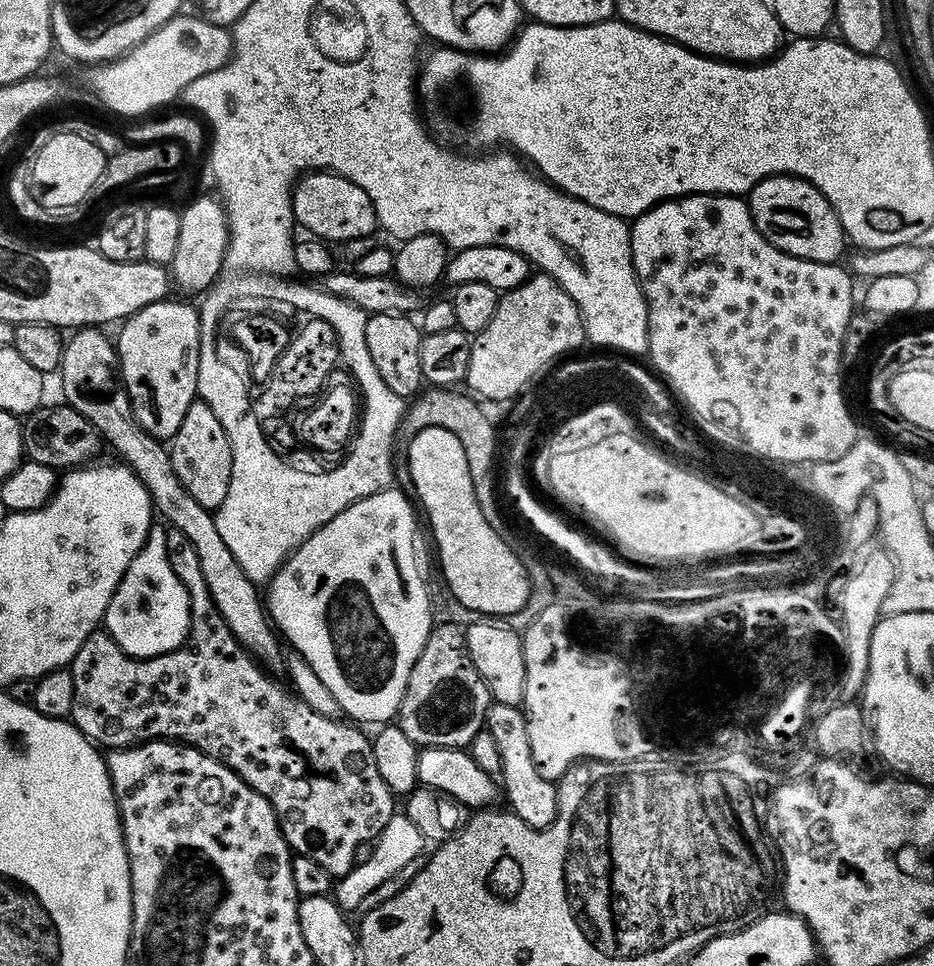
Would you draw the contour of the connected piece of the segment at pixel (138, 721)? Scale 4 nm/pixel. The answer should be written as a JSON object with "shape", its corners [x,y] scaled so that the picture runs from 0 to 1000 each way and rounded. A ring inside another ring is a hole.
{"shape":[[[187,549],[180,551],[180,577],[182,578],[182,586],[186,586],[186,594],[191,594],[195,607],[199,607],[201,619],[206,623],[206,649],[201,652],[200,664],[186,672],[185,675],[179,675],[172,679],[162,679],[158,683],[149,683],[146,679],[134,677],[126,669],[126,665],[122,665],[122,660],[117,658],[115,654],[110,652],[97,654],[92,660],[92,665],[88,665],[84,677],[79,677],[75,688],[75,695],[79,702],[79,731],[75,742],[76,748],[80,749],[81,755],[93,762],[95,766],[116,776],[139,774],[142,770],[155,770],[157,766],[187,766],[194,770],[201,770],[204,774],[216,776],[221,782],[228,783],[230,787],[239,787],[268,815],[276,818],[276,822],[281,822],[290,830],[296,840],[302,863],[314,883],[334,889],[342,896],[347,898],[355,909],[368,907],[382,894],[383,885],[381,886],[381,881],[384,880],[385,874],[392,873],[391,875],[393,875],[395,872],[401,871],[407,860],[413,855],[413,851],[418,851],[418,847],[422,843],[422,836],[420,836],[422,821],[415,817],[413,810],[409,810],[409,801],[405,801],[405,793],[400,790],[397,765],[393,761],[390,763],[381,755],[384,753],[380,748],[369,747],[364,743],[346,741],[337,737],[332,731],[328,731],[328,727],[321,724],[316,715],[309,714],[307,711],[304,713],[302,709],[294,708],[286,700],[288,697],[262,675],[258,667],[251,660],[251,656],[242,648],[240,641],[233,636],[225,611],[221,607],[221,598],[216,598],[216,586],[212,582],[212,572],[208,570],[208,565],[203,565],[203,557],[199,557],[199,553]]]}

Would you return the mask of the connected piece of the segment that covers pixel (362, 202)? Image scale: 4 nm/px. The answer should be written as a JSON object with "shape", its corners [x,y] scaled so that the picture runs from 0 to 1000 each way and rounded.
{"shape":[[[331,178],[322,181],[316,187],[313,196],[313,227],[318,233],[321,232],[327,236],[327,241],[333,242],[335,245],[342,246],[348,251],[363,251],[365,248],[378,248],[379,246],[394,246],[399,243],[398,239],[404,239],[405,233],[403,231],[403,218],[396,209],[396,205],[392,201],[392,197],[388,197],[388,193],[379,193],[379,188],[375,188],[369,182],[363,182],[360,178]]]}

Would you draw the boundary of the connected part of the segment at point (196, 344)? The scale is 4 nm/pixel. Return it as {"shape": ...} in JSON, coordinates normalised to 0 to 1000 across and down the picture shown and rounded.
{"shape":[[[181,308],[170,311],[161,317],[152,317],[142,327],[127,336],[128,349],[123,349],[124,367],[126,370],[126,388],[141,417],[141,428],[167,455],[183,457],[188,446],[199,433],[199,424],[212,413],[212,375],[214,374],[214,324],[211,316],[196,315],[193,311]]]}

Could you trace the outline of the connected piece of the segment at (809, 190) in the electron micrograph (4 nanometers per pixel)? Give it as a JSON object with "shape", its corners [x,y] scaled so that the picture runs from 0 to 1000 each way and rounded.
{"shape":[[[821,182],[819,186],[814,186],[805,194],[804,199],[800,200],[799,210],[801,216],[805,218],[807,230],[812,234],[815,242],[828,253],[834,261],[840,261],[847,265],[853,265],[857,269],[870,269],[881,273],[896,272],[904,261],[906,245],[904,236],[899,233],[897,222],[889,213],[885,205],[869,192],[868,186],[859,186],[854,182]]]}

